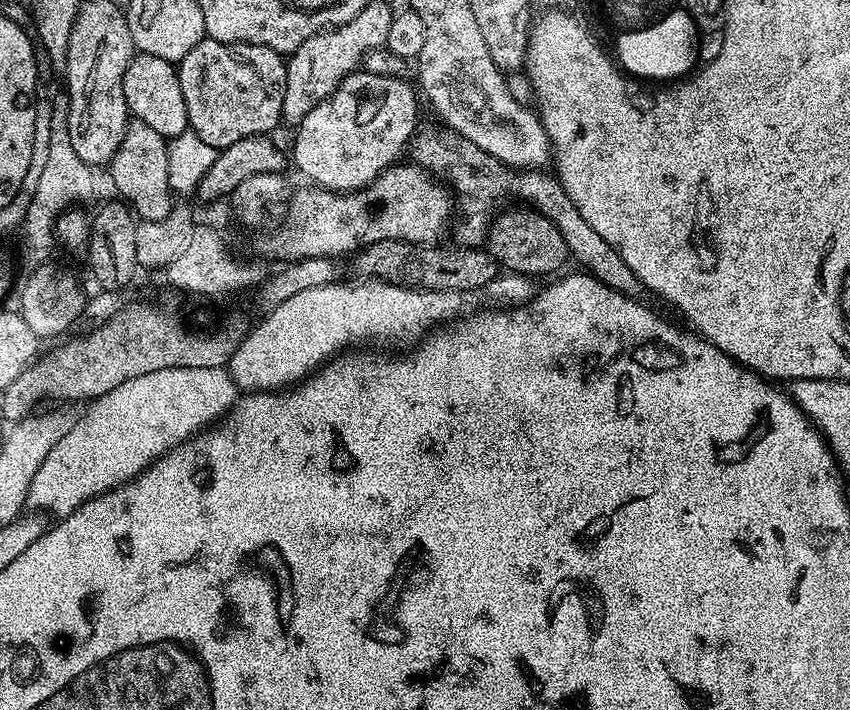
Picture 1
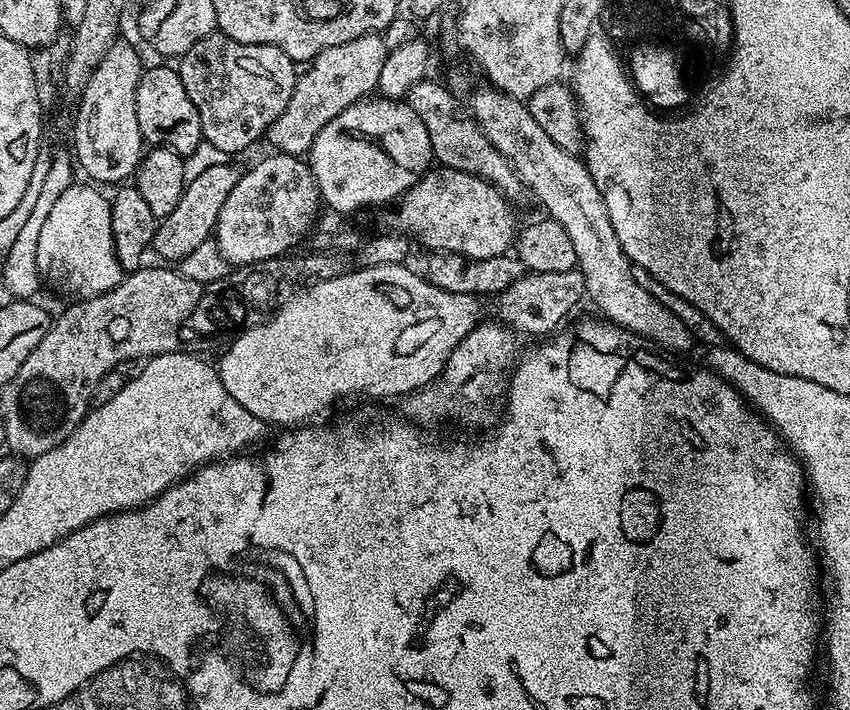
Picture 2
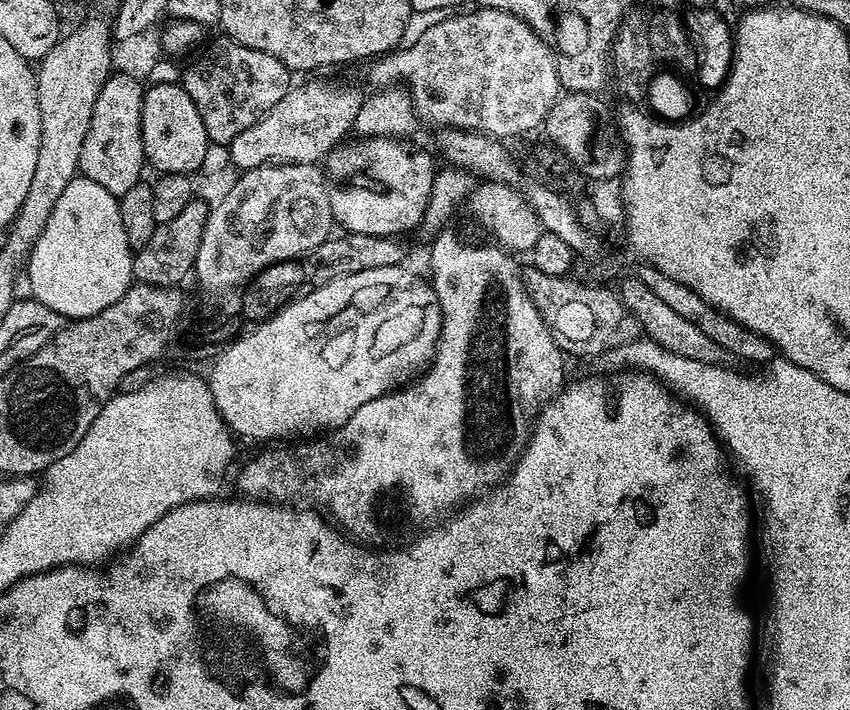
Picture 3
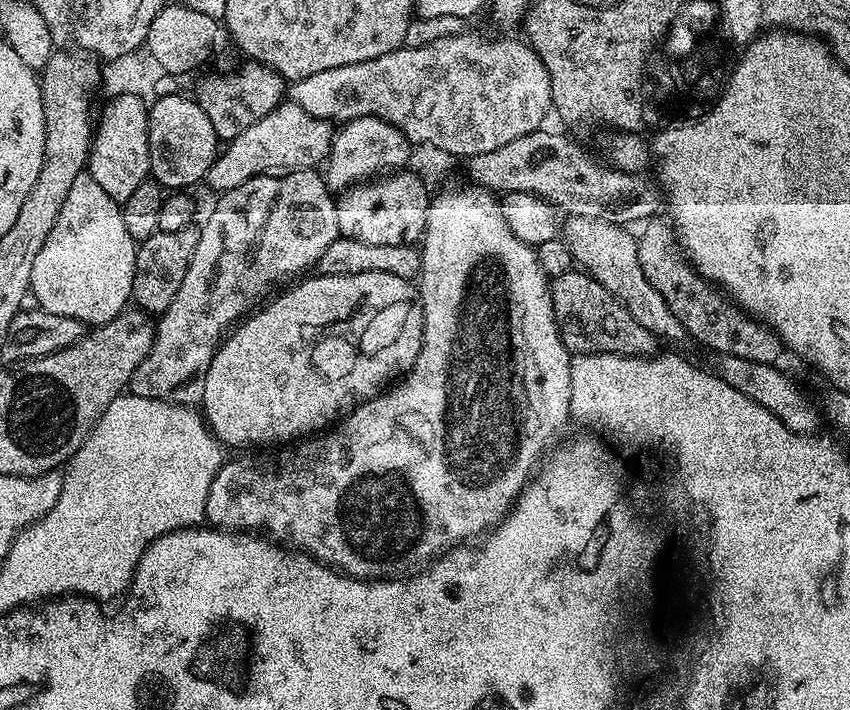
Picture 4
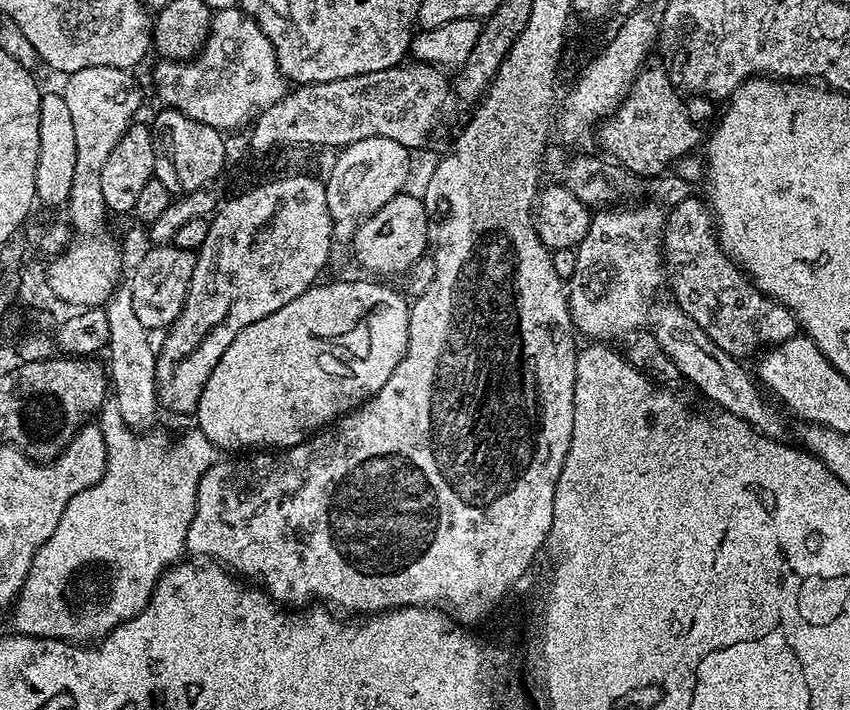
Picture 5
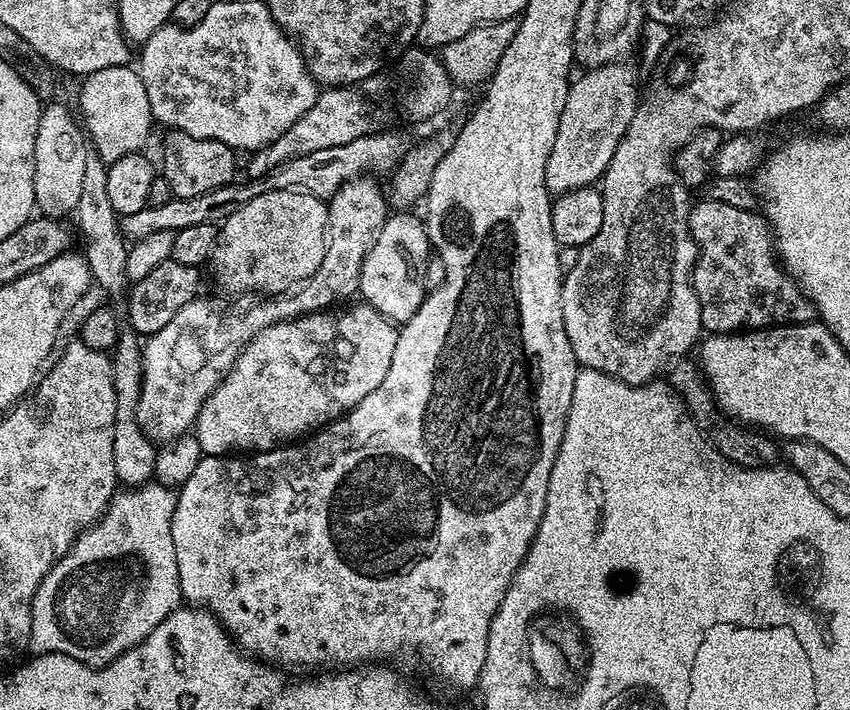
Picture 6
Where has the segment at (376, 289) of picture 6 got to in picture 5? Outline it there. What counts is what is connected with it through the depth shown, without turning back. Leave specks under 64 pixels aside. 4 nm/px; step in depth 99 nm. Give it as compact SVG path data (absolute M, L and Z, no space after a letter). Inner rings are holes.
M408 195L390 198L382 210L366 217L352 235L350 247L357 262L373 277L392 278L388 276L396 276L399 272L407 274L429 251L428 211L419 195Z

